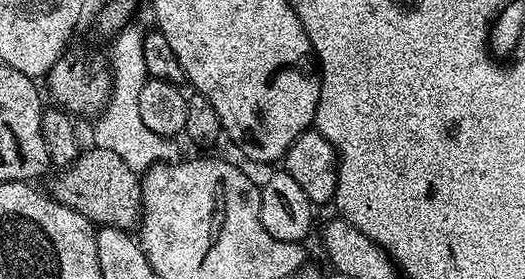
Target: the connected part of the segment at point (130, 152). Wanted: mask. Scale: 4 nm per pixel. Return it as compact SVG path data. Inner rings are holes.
M128 24L114 35L115 43L111 46L111 58L109 57L109 69L111 71L111 99L103 113L94 119L95 139L94 145L106 148L108 152L114 152L121 156L129 168L136 172L145 172L150 166L158 166L161 162L171 162L176 157L175 142L170 138L157 136L157 132L149 132L141 121L141 108L139 97L143 83L149 75L145 68L145 37L144 27Z

